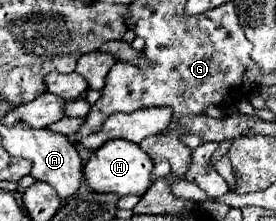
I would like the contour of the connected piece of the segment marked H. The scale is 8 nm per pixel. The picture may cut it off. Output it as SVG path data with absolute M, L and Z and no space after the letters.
M110 140L92 152L90 160L84 166L84 178L94 192L114 192L118 196L128 196L128 194L142 196L150 188L152 166L154 164L150 156L138 144L128 140Z

